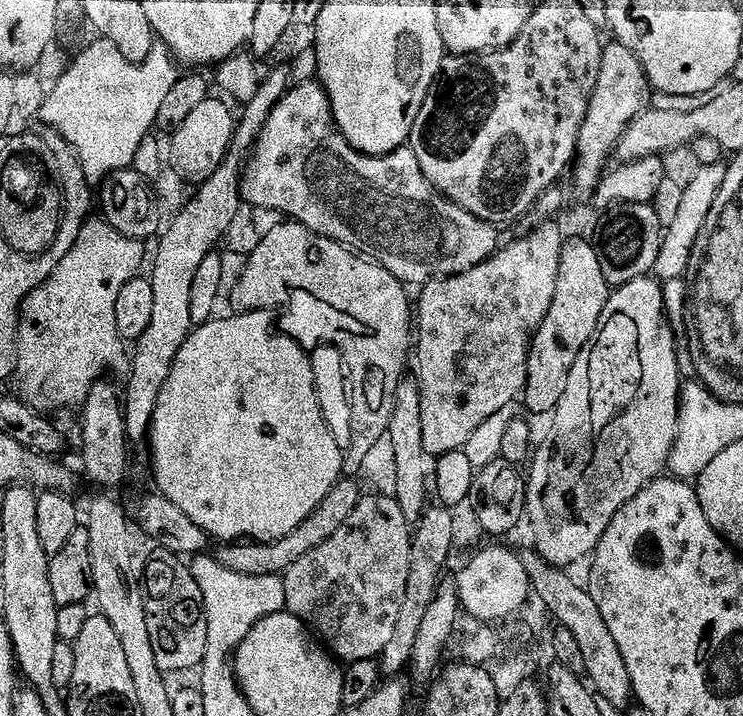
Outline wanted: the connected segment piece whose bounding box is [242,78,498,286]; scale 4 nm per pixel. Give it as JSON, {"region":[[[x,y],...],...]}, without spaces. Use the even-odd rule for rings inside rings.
{"region":[[[315,79],[308,80],[305,84],[293,83],[287,94],[274,106],[270,118],[266,120],[266,126],[260,135],[260,141],[256,144],[254,155],[246,168],[246,179],[242,184],[242,200],[245,205],[253,204],[253,209],[264,209],[266,211],[277,212],[281,216],[298,218],[303,226],[309,228],[311,232],[316,232],[320,236],[325,236],[331,240],[337,240],[344,247],[352,249],[353,252],[361,257],[367,258],[373,264],[380,264],[394,278],[398,278],[401,284],[405,286],[423,286],[431,280],[442,280],[448,276],[462,275],[466,271],[474,270],[480,263],[486,263],[498,251],[496,244],[497,229],[486,221],[478,219],[474,214],[459,208],[454,202],[447,200],[445,196],[440,195],[436,188],[422,174],[422,166],[418,166],[418,158],[412,153],[411,147],[405,146],[392,152],[388,156],[368,156],[365,152],[358,152],[346,142],[346,138],[340,133],[340,127],[336,125],[336,119],[332,113],[331,100],[328,97],[327,90]]]}

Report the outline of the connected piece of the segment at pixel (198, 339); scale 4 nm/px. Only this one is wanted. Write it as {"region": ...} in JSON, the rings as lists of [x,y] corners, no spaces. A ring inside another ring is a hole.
{"region":[[[252,312],[240,315],[229,315],[229,320],[213,318],[207,324],[193,327],[182,350],[178,350],[178,358],[174,358],[174,366],[170,370],[170,378],[166,378],[166,386],[162,386],[162,394],[158,394],[158,406],[152,419],[152,472],[156,475],[159,495],[164,496],[194,526],[198,526],[213,541],[240,542],[247,538],[252,542],[275,542],[286,538],[294,530],[302,526],[306,518],[319,508],[330,490],[346,472],[346,452],[330,434],[330,426],[326,426],[326,418],[322,414],[322,406],[318,402],[318,394],[314,386],[314,370],[311,355],[290,336],[277,334],[274,331],[274,316],[272,312]],[[254,336],[260,336],[260,356],[257,356],[257,342]]]}

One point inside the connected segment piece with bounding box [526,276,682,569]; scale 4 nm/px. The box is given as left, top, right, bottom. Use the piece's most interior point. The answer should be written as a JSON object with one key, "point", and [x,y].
{"point":[614,431]}

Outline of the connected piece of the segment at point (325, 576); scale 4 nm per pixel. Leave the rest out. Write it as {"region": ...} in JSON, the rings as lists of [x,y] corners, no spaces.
{"region":[[[365,495],[341,530],[283,573],[285,611],[299,618],[346,664],[377,659],[390,641],[409,578],[412,526],[396,498]]]}

